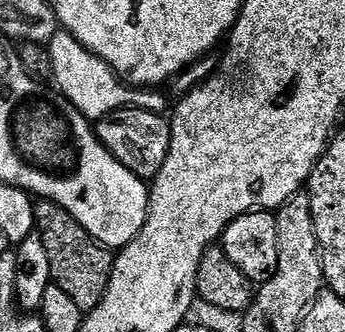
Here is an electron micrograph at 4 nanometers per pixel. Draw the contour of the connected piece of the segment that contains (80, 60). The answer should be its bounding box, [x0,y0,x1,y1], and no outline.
[46,28,169,120]

